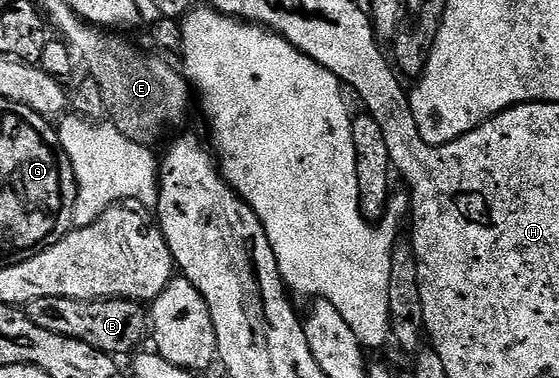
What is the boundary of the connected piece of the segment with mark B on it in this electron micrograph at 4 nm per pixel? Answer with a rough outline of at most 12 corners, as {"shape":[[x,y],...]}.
{"shape":[[35,299],[38,327],[104,353],[132,354],[151,317],[128,299]]}

